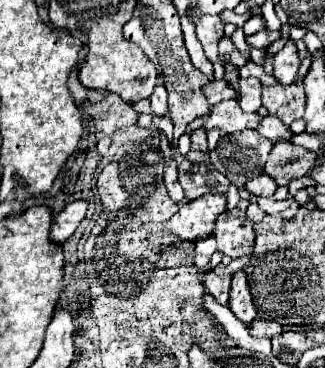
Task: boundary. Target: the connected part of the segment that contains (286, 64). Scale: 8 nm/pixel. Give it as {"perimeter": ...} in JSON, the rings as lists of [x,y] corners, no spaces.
{"perimeter":[[[292,40],[286,42],[286,46],[274,56],[274,78],[288,86],[298,78],[298,68],[300,68],[300,58],[298,58],[298,48]]]}

